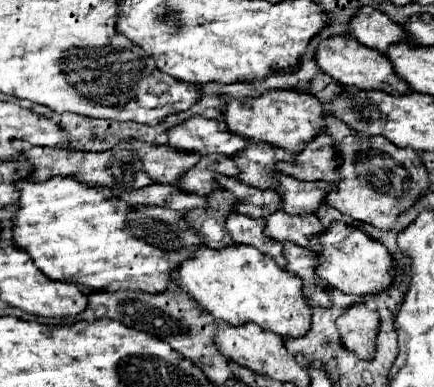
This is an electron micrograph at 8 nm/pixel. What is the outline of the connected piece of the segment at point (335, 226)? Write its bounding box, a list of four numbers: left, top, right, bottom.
[309,222,393,294]

